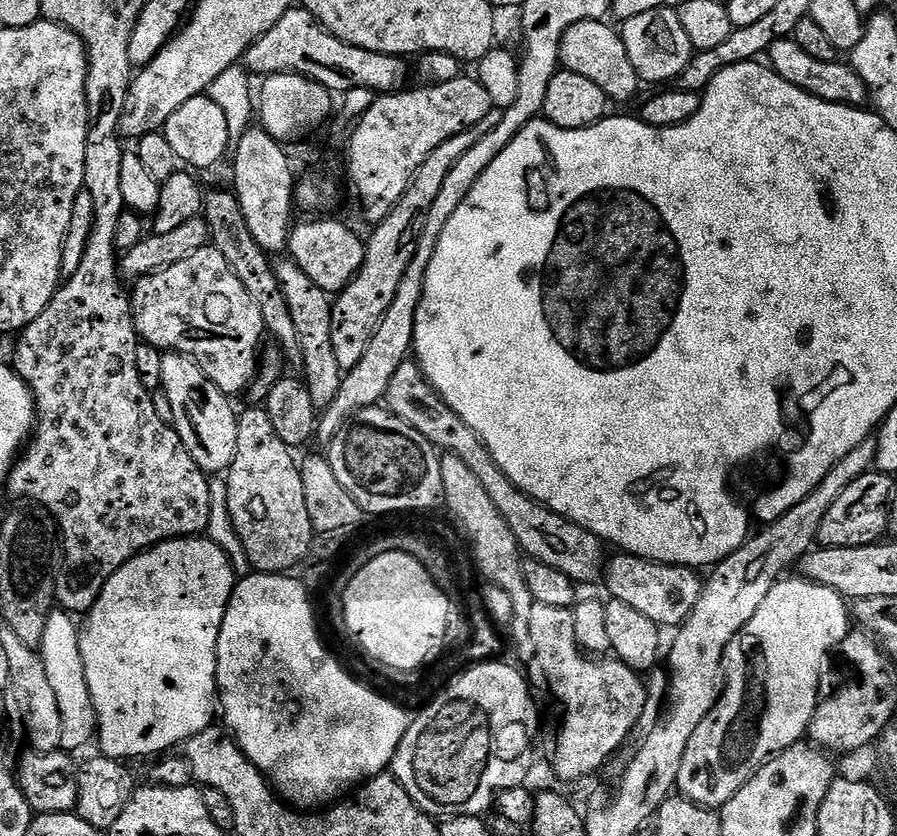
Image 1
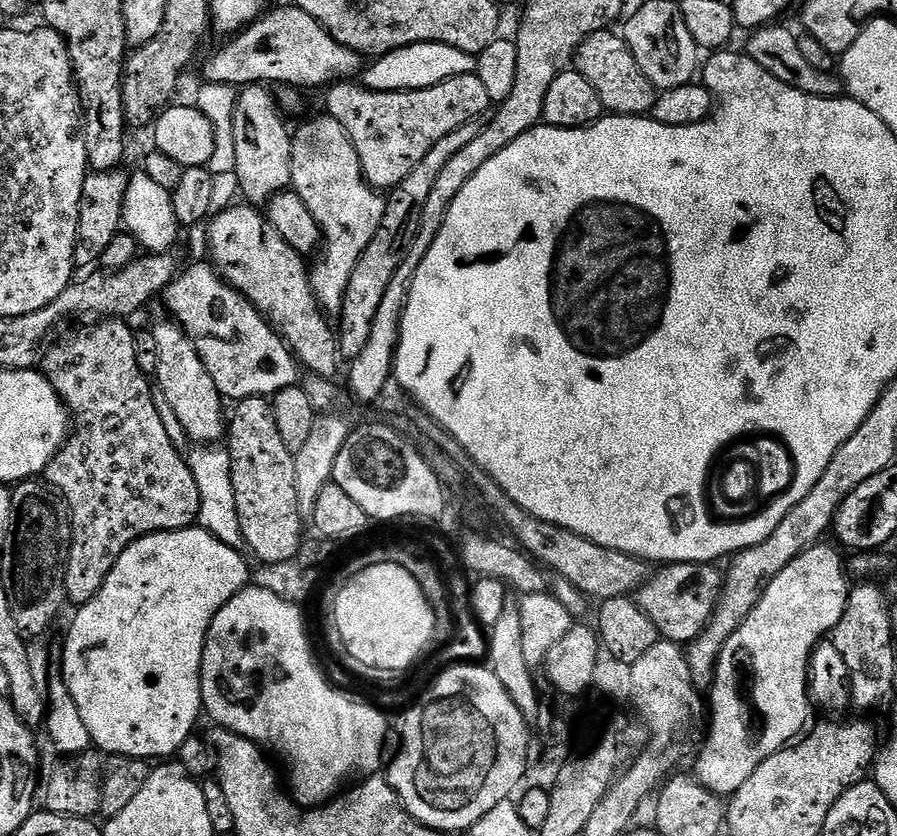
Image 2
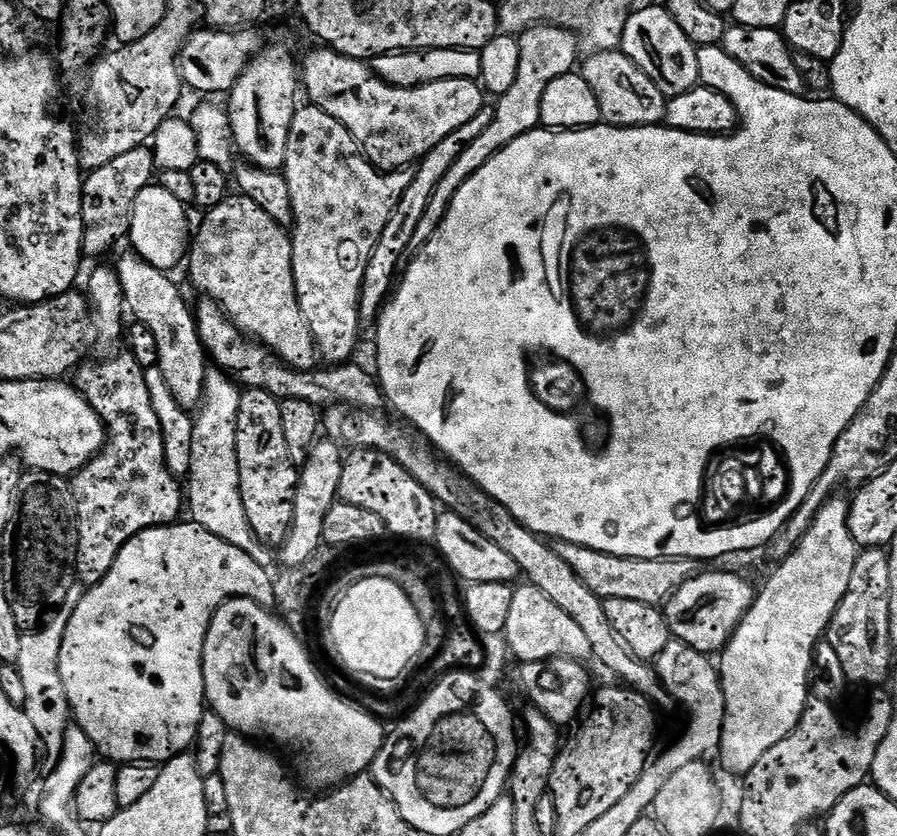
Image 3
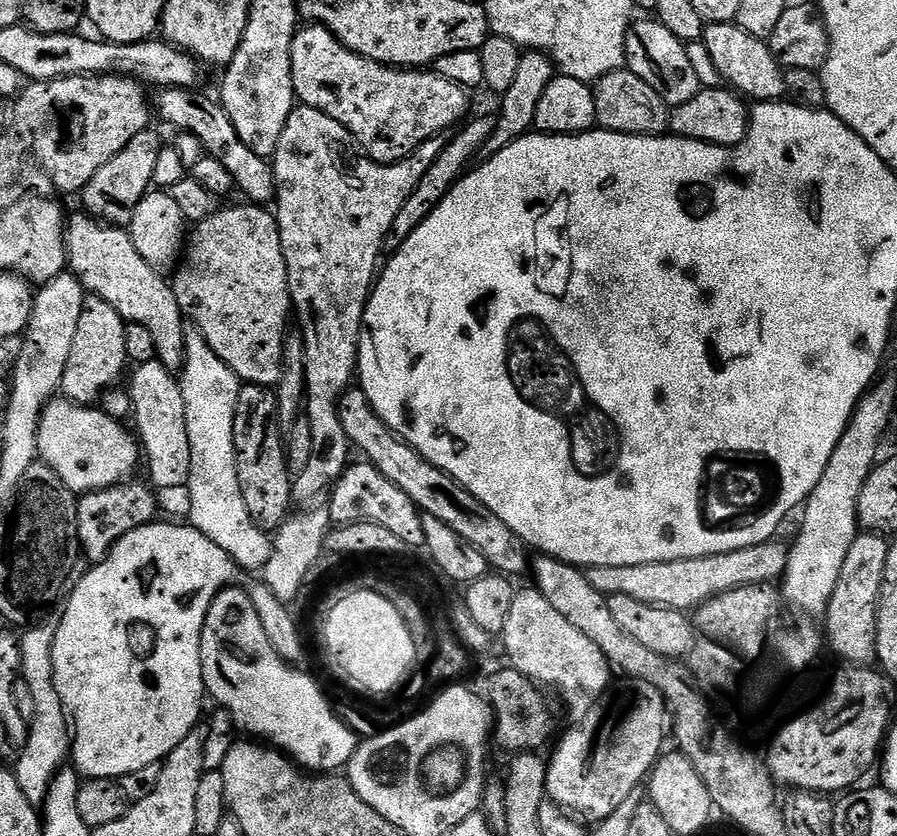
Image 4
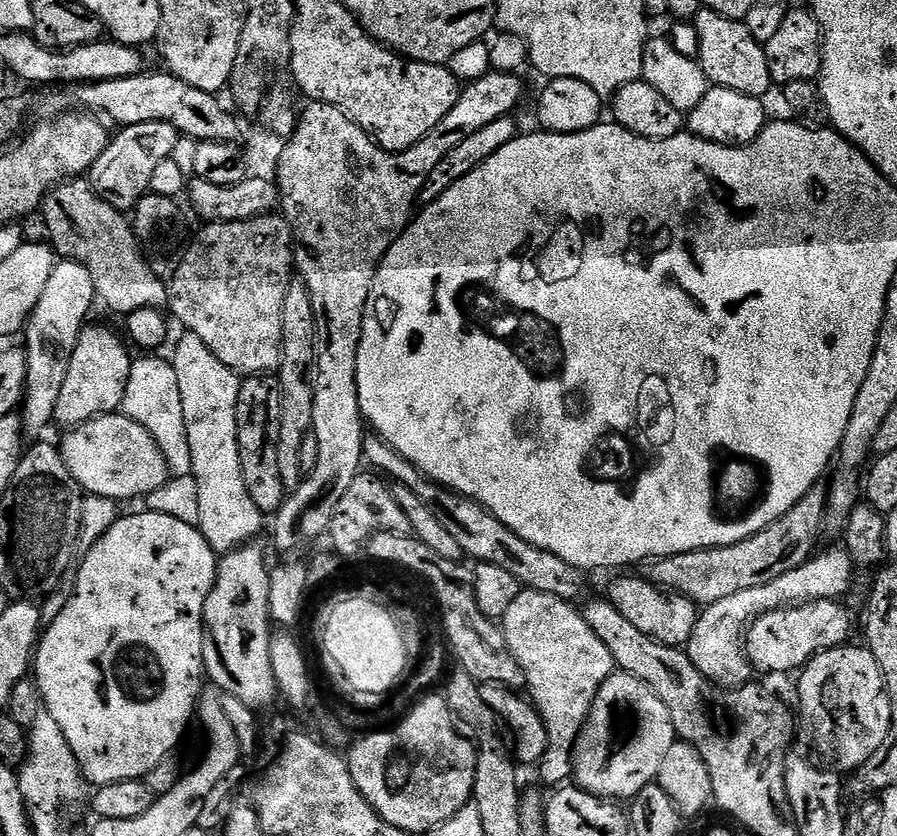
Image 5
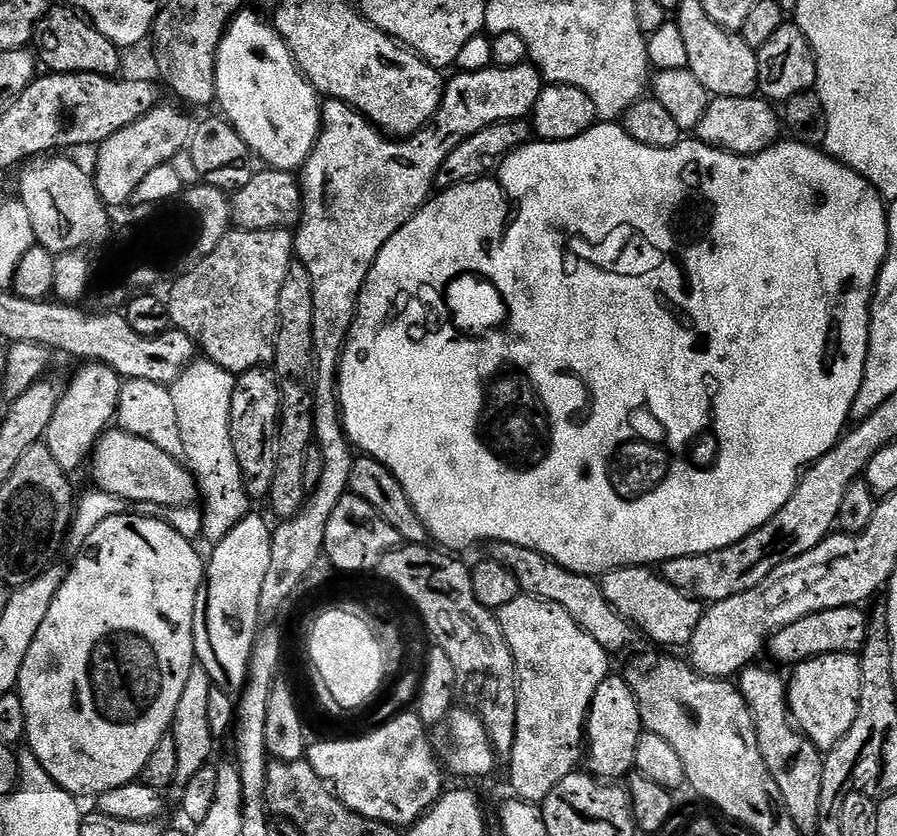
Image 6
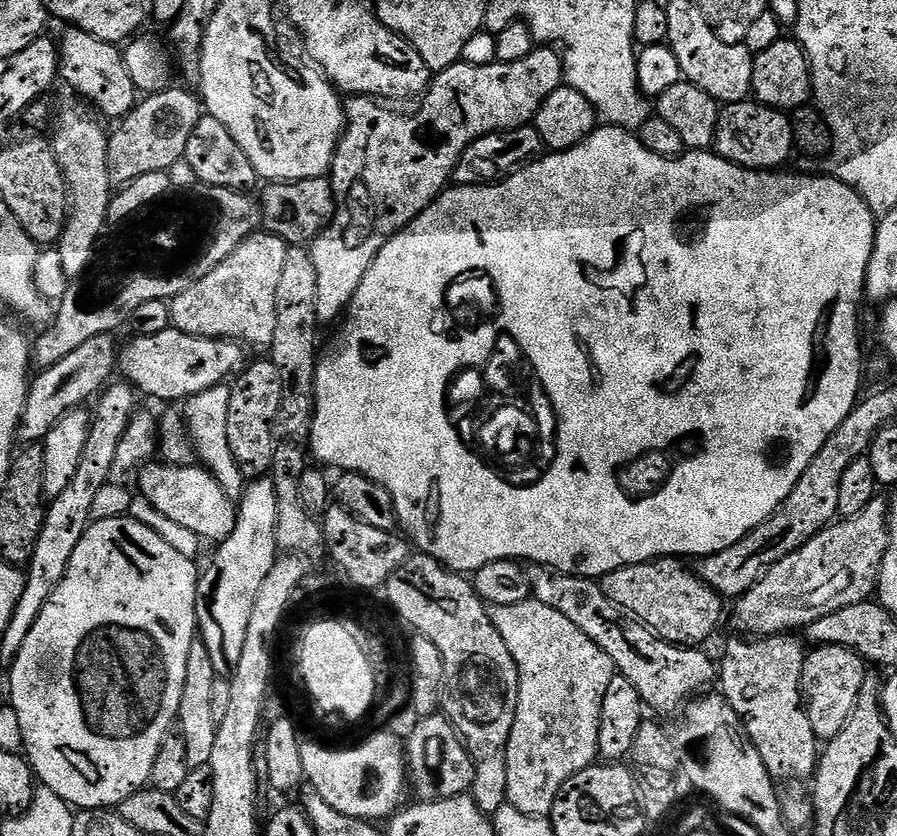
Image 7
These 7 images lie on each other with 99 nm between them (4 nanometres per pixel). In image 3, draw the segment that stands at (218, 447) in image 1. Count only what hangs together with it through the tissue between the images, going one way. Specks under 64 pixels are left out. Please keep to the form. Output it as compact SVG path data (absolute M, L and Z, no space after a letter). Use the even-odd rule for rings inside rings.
M129 254L120 260L120 264L115 265L115 270L120 275L120 285L124 291L124 302L129 313L132 312L137 321L146 326L150 326L154 333L154 339L158 342L158 365L162 372L170 393L177 399L178 403L187 410L196 410L200 407L200 400L204 397L204 383L208 373L208 360L204 351L204 343L200 340L200 335L196 329L196 317L193 309L188 308L184 301L184 296L180 293L180 288L171 280L167 271L160 271L147 261L141 259L136 254Z

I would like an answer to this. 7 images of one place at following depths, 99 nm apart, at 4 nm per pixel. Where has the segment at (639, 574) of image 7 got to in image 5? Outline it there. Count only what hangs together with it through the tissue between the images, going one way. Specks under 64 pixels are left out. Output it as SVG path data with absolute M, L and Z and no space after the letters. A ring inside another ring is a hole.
M620 574L616 581L608 588L606 599L613 604L622 617L640 630L642 634L648 635L650 639L657 640L659 643L665 644L667 647L683 649L687 645L690 634L694 634L694 626L696 625L696 617L698 615L697 605L691 600L687 600L685 596L673 594L671 591L665 590L652 583L651 580L640 576L624 576L628 574Z

